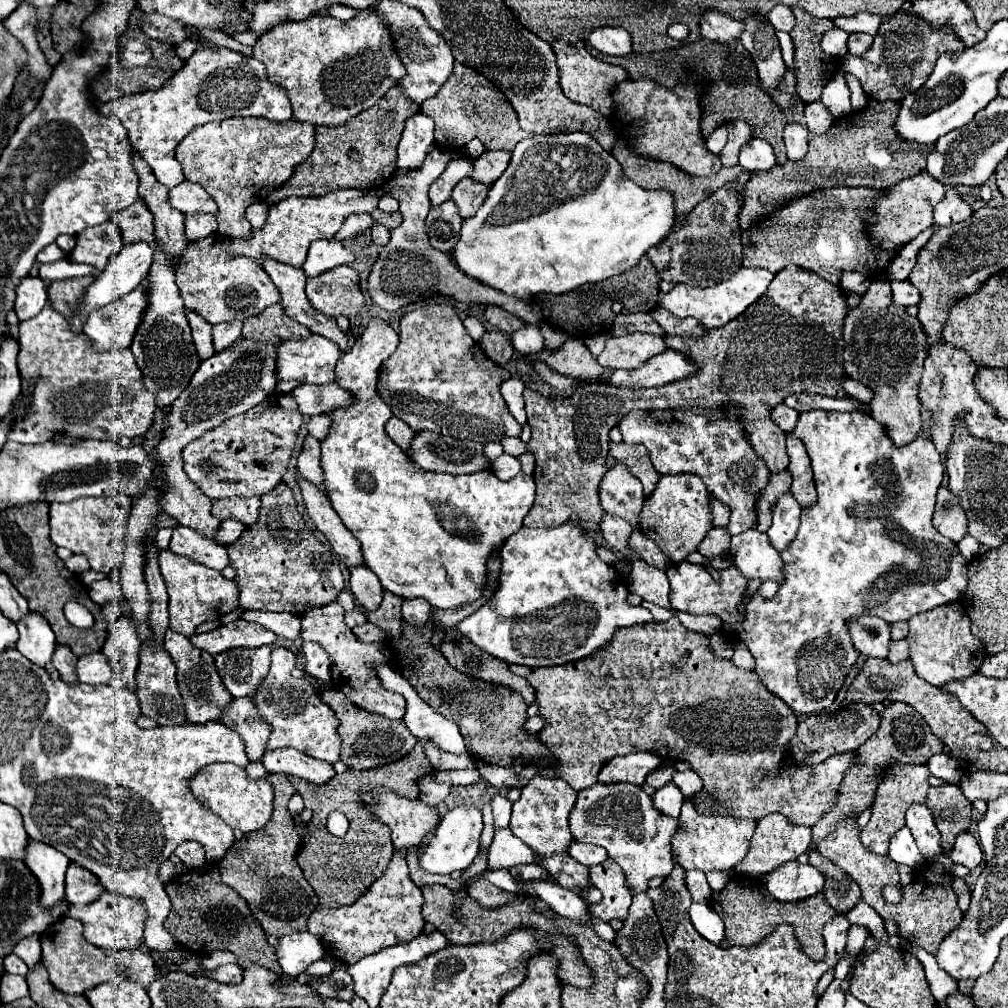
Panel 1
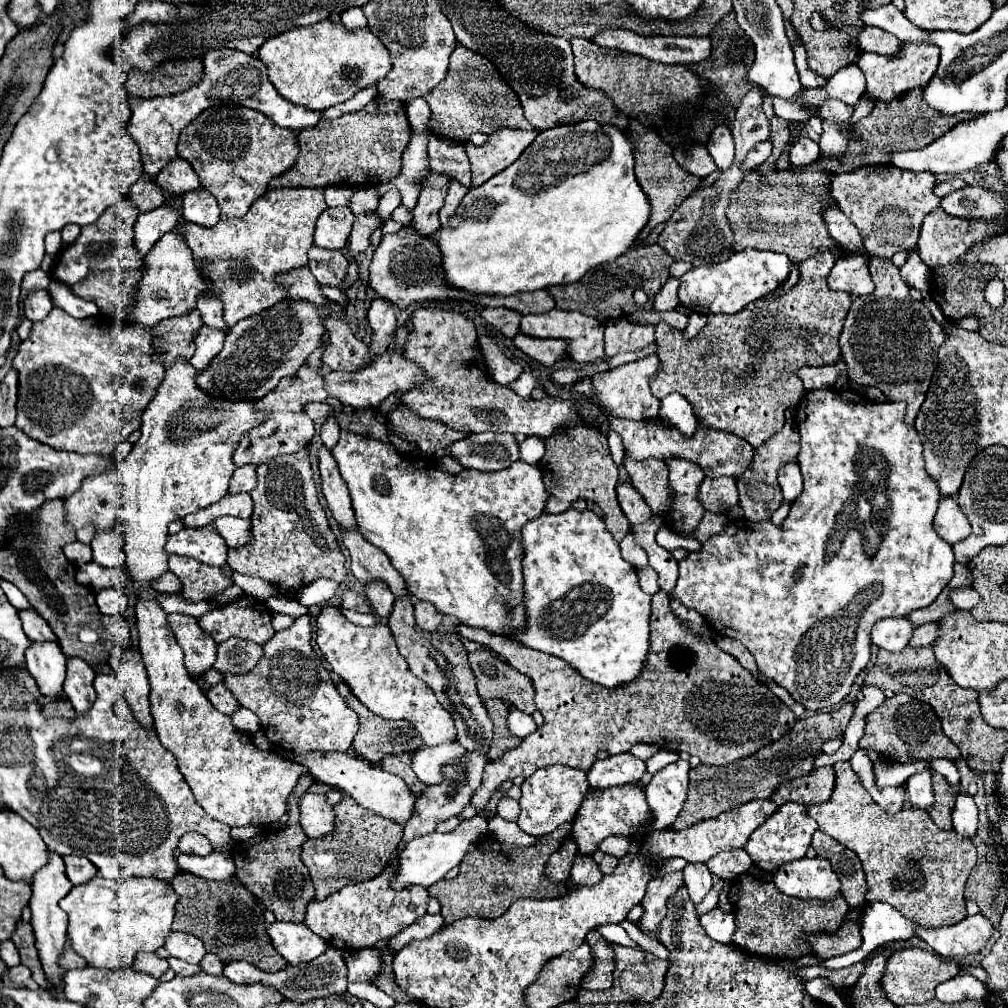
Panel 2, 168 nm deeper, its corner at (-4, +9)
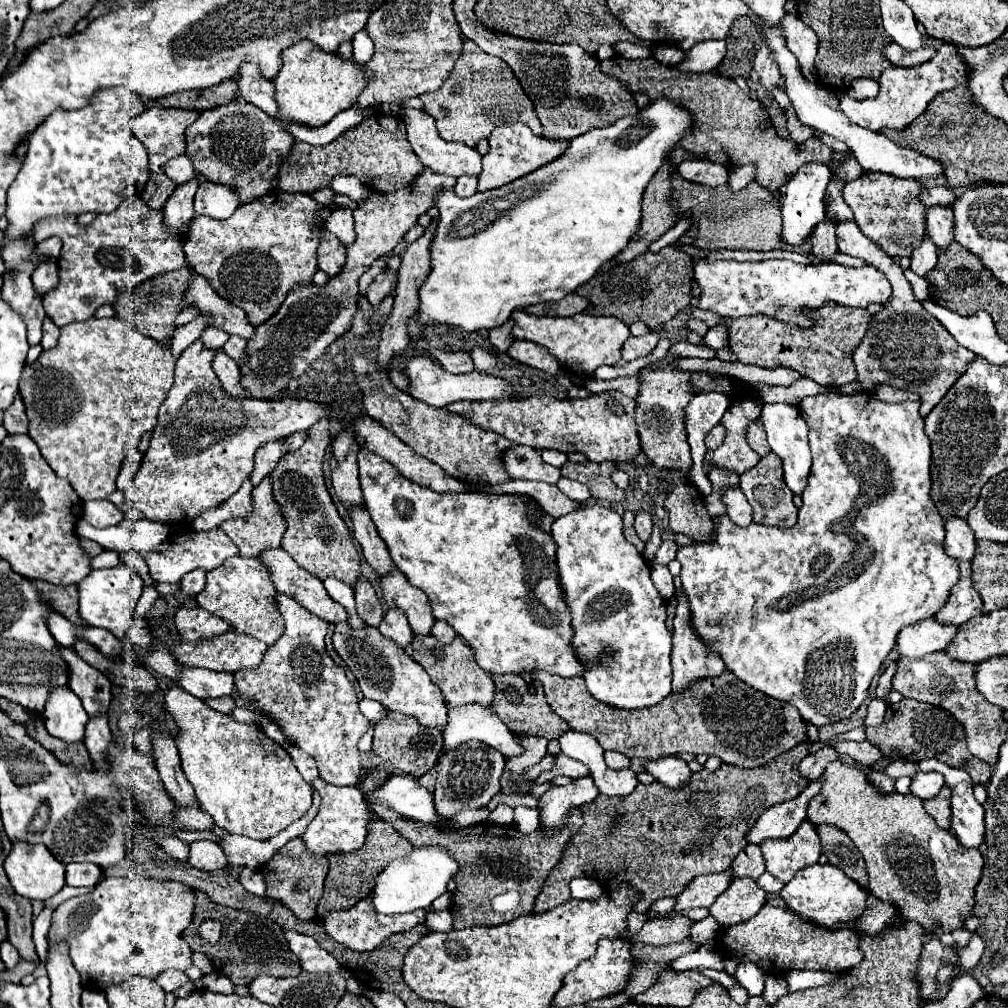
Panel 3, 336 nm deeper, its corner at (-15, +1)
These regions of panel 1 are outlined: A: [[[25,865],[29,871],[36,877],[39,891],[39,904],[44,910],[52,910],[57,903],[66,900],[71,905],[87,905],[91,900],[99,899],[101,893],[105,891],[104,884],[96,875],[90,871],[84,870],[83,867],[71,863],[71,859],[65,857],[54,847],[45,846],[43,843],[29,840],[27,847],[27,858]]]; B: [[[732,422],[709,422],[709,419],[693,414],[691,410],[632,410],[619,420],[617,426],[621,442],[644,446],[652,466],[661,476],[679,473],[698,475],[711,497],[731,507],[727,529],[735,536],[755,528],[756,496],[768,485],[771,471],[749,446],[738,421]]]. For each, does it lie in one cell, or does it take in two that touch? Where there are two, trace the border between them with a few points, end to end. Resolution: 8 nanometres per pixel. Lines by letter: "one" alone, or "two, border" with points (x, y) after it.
A: two, border (71, 864), (67, 867), (64, 874), (65, 899)
B: one

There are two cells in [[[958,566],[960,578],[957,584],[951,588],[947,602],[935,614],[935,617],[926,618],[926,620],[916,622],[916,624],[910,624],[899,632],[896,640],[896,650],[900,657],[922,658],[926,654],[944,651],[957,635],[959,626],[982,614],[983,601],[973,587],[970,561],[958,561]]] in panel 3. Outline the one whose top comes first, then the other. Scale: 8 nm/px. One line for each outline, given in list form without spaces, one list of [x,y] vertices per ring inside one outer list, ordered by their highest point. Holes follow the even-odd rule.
[[[958,561],[958,566],[960,578],[951,588],[947,602],[934,617],[942,624],[961,626],[983,612],[982,598],[973,587],[970,561]]]
[[[934,617],[926,618],[926,620],[916,622],[916,624],[910,624],[899,632],[896,640],[896,650],[900,657],[908,658],[922,658],[926,654],[944,651],[957,635],[958,629],[959,626],[942,624]]]

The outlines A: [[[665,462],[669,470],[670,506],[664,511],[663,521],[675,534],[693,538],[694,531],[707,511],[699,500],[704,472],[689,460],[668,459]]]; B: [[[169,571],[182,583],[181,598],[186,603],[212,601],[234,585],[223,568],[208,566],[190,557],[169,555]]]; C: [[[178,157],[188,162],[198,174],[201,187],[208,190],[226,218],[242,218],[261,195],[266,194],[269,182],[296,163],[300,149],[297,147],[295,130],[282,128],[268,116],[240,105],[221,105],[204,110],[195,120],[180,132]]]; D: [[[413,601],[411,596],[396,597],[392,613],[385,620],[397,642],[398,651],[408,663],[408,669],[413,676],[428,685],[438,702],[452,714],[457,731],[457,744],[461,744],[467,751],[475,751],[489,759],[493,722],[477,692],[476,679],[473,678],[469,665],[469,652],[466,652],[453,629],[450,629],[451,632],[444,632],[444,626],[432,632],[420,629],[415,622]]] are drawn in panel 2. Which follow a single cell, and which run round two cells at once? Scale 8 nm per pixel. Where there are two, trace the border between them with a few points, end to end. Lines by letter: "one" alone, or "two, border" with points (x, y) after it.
A: one
B: one
C: one
D: one

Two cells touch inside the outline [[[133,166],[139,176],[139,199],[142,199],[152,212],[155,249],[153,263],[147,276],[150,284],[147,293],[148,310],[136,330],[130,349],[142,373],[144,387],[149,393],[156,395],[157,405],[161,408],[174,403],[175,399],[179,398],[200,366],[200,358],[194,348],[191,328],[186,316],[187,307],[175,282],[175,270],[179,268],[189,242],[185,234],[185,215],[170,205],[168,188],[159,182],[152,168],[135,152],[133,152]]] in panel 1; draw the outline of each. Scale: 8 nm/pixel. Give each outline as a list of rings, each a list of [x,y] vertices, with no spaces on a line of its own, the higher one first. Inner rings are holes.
[[[133,152],[133,166],[136,174],[139,176],[139,199],[142,199],[144,203],[146,203],[150,212],[152,212],[155,237],[154,244],[158,244],[161,250],[165,251],[165,254],[169,255],[172,269],[177,270],[177,268],[179,268],[181,258],[183,258],[184,250],[189,244],[188,238],[185,234],[185,215],[182,211],[177,210],[170,205],[168,201],[168,188],[159,182],[159,178],[156,178],[152,168],[135,152]]]
[[[155,244],[153,263],[148,273],[150,290],[148,310],[143,322],[136,330],[131,343],[131,352],[142,373],[144,387],[155,394],[159,408],[175,402],[180,393],[190,383],[190,378],[200,366],[200,358],[194,348],[191,328],[186,316],[187,307],[180,296],[175,282],[175,270],[170,265],[170,258]]]

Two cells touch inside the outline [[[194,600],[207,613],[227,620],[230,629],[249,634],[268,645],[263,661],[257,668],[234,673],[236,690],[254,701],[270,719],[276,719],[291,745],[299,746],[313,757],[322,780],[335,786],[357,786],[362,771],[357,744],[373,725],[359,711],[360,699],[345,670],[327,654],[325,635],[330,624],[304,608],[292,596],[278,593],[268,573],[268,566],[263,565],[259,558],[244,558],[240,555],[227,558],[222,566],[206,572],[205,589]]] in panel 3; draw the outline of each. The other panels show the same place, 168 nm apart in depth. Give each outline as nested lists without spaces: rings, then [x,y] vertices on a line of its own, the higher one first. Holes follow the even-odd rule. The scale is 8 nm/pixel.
[[[236,555],[227,558],[222,566],[206,572],[205,589],[194,600],[207,613],[227,620],[230,629],[249,634],[271,646],[285,630],[283,617],[276,606],[277,594],[268,566],[263,565],[261,559]]]
[[[282,592],[276,595],[276,606],[283,617],[284,633],[266,648],[263,661],[257,668],[238,670],[238,673],[234,673],[236,690],[254,701],[270,719],[276,719],[291,745],[299,746],[313,757],[322,780],[335,786],[357,786],[362,771],[357,744],[373,725],[359,711],[360,699],[357,698],[357,692],[349,682],[345,670],[337,666],[327,654],[325,635],[330,624],[304,608],[295,598]]]

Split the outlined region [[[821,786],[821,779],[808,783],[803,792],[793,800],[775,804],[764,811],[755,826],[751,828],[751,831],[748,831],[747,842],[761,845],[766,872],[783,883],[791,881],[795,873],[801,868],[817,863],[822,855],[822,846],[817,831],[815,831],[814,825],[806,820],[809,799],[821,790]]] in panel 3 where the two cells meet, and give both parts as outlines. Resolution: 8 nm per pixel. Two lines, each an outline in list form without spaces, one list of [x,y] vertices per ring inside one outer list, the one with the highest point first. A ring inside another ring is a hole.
[[[821,779],[808,783],[799,796],[771,806],[748,831],[747,842],[761,844],[765,840],[786,839],[795,834],[802,822],[806,820],[809,799],[821,790]]]
[[[805,820],[789,838],[761,843],[766,872],[783,883],[791,881],[801,868],[817,863],[822,855],[820,838],[814,825]]]

